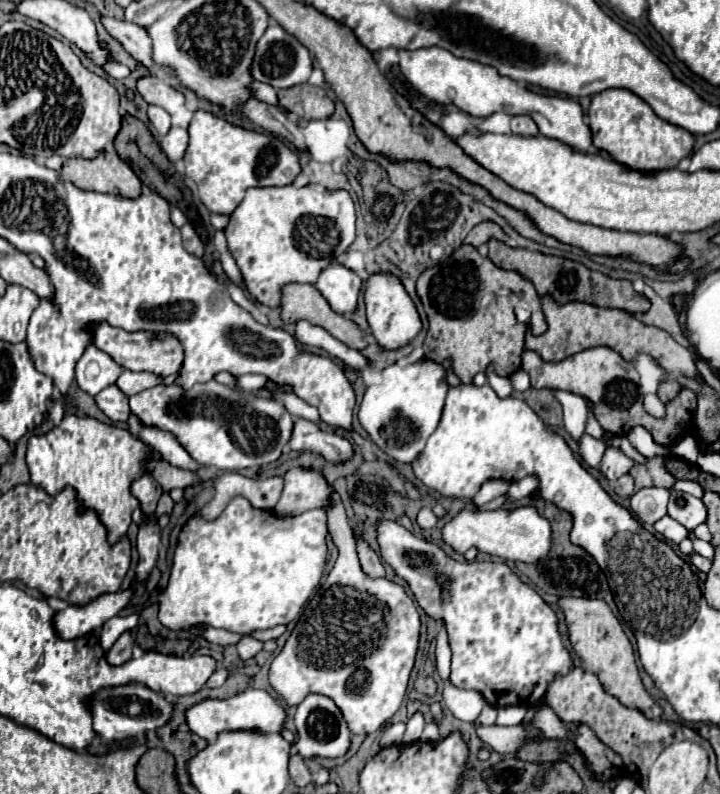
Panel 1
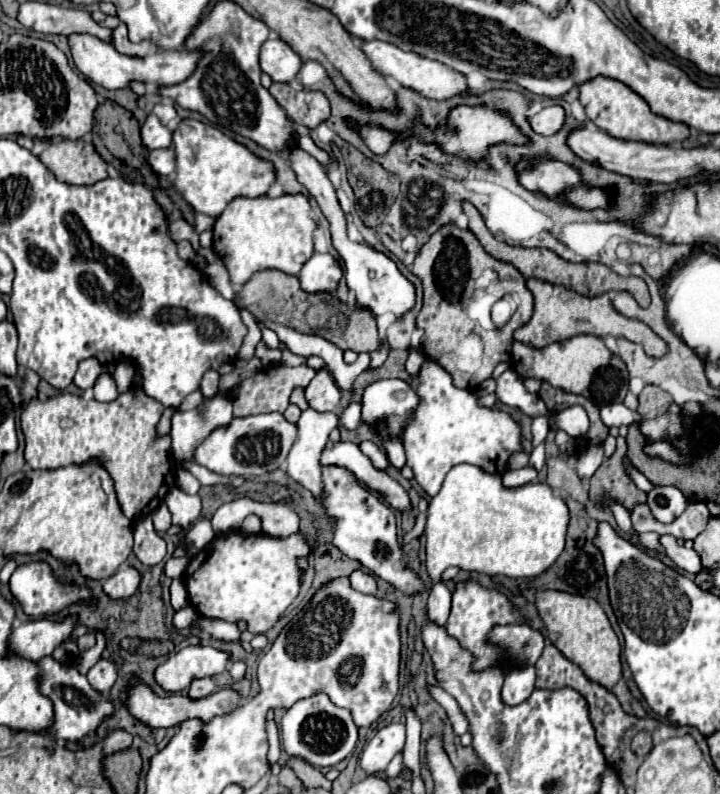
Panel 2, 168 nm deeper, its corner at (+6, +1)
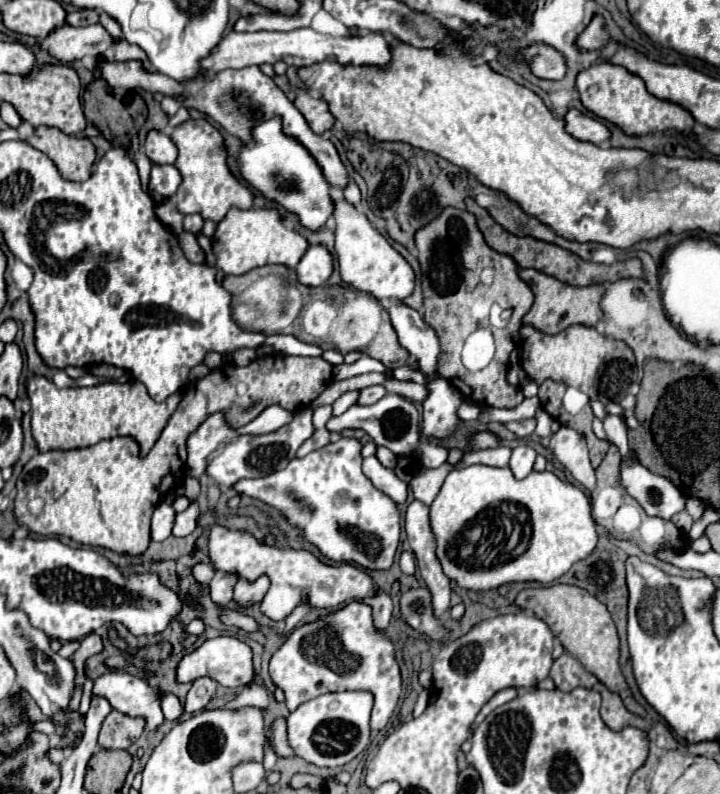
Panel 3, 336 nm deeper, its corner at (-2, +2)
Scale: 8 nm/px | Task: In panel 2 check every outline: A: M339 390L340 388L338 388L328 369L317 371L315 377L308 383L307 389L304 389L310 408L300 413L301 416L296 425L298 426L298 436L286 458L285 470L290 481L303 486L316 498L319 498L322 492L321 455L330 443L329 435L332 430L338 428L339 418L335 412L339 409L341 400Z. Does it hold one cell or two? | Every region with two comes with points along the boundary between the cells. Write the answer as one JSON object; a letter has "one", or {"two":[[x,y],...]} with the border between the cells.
{"A":{"two":[[310,408],[319,411],[335,411]]}}

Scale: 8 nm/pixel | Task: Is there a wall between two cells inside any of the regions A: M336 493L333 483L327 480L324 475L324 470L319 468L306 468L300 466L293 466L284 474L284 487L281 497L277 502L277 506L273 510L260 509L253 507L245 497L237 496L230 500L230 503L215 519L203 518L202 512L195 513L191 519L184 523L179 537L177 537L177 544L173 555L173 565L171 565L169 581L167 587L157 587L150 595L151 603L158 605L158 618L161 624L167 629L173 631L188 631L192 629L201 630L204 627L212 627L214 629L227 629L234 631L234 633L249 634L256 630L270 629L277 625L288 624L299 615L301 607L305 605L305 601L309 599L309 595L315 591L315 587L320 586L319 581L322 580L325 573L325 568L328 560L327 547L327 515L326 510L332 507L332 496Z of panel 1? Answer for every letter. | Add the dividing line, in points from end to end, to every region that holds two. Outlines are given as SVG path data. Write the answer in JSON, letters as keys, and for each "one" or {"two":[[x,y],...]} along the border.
{"A":{"two":[[271,510],[277,514],[298,514],[315,507],[322,507],[325,510]]}}

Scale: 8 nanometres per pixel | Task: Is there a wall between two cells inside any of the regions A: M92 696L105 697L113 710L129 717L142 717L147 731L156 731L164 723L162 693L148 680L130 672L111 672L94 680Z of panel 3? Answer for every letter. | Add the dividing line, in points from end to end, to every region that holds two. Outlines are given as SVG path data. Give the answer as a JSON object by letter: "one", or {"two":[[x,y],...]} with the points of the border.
{"A":"one"}

